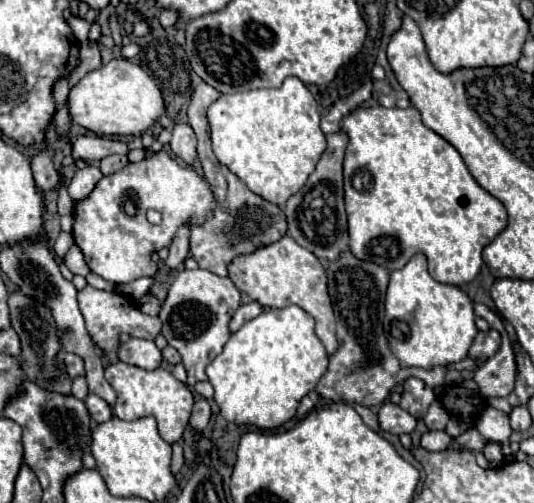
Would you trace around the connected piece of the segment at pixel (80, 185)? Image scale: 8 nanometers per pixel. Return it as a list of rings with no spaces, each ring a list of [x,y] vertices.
[[[85,166],[85,168],[77,170],[75,176],[73,176],[73,180],[69,182],[69,188],[67,188],[69,196],[75,202],[87,198],[91,194],[91,190],[95,188],[95,184],[101,180],[101,176],[103,174],[101,174],[101,170],[97,166]]]

